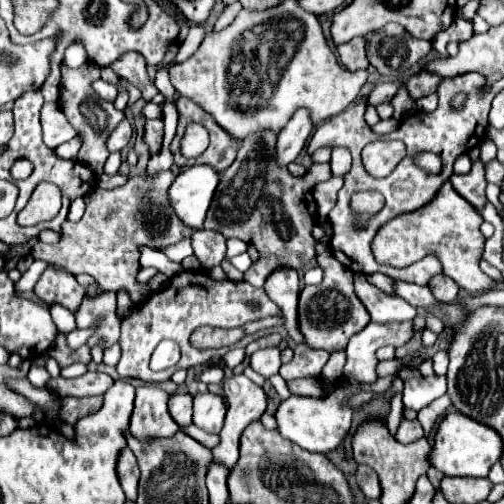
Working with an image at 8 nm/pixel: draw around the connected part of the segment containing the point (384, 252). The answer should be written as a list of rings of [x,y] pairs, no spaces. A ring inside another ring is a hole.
[[[447,182],[441,188],[441,194],[433,198],[433,202],[425,206],[425,210],[415,210],[413,214],[403,214],[401,218],[393,218],[393,222],[387,222],[373,240],[373,254],[377,262],[395,268],[405,268],[425,258],[427,254],[437,254],[441,258],[445,274],[453,278],[461,290],[465,290],[467,294],[481,294],[495,286],[495,280],[479,268],[485,246],[485,236],[479,230],[481,224],[481,214],[471,204],[467,204],[467,200],[461,198]]]

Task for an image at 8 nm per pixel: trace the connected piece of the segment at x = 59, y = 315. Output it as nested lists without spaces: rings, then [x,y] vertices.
[[[51,306],[51,316],[53,316],[53,322],[61,334],[69,334],[77,328],[75,316],[69,310],[65,310],[63,306]]]

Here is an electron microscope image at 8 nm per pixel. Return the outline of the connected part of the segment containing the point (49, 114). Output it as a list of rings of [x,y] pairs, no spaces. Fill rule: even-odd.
[[[45,102],[41,108],[41,124],[43,124],[43,140],[51,148],[57,148],[63,142],[69,142],[73,136],[77,136],[75,128],[69,124],[65,114],[55,106]]]

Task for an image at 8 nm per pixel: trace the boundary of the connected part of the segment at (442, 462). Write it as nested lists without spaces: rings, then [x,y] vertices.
[[[451,412],[443,418],[439,424],[435,446],[431,454],[431,462],[435,468],[439,468],[445,476],[475,476],[485,478],[493,464],[499,462],[503,454],[503,440],[499,432],[487,424],[481,424],[465,414]]]

